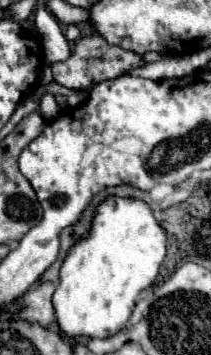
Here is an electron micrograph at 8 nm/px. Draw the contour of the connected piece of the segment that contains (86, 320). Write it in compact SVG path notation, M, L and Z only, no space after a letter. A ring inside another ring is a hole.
M108 196L104 202L96 206L90 232L70 248L68 256L62 262L60 284L52 298L60 330L72 338L76 336L106 338L116 334L130 318L138 294L144 288L152 286L164 258L166 258L166 230L154 218L152 208L138 198Z

